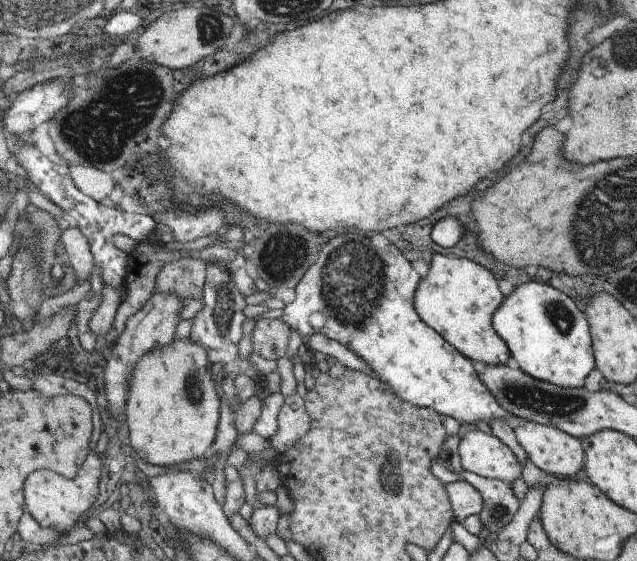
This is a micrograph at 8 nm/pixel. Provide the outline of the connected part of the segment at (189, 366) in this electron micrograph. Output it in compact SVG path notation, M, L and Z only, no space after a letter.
M189 337L154 348L137 361L125 410L132 448L157 466L175 466L191 458L208 456L221 418L208 350Z

